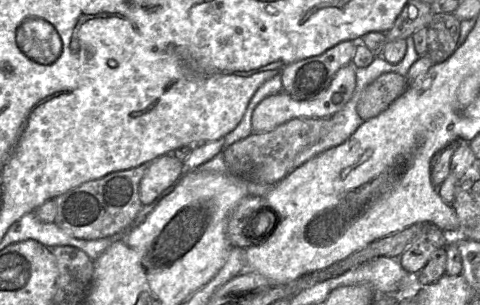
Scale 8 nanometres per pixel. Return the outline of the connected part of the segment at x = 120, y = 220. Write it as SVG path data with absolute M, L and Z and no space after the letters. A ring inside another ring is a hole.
M147 165L112 172L86 182L56 199L55 223L74 238L93 240L113 236L133 223L143 204L140 200L140 183Z

